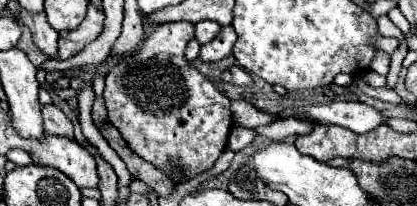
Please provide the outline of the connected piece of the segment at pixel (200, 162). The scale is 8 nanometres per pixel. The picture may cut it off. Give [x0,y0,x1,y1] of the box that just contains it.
[105,22,231,182]

